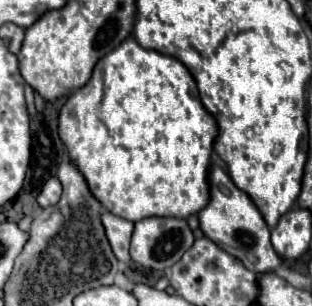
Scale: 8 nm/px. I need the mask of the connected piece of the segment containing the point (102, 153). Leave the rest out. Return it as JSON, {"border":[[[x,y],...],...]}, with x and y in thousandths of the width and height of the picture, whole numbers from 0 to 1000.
{"border":[[[433,124],[394,131],[304,209],[292,261],[247,288],[196,346],[183,425],[221,523],[260,556],[298,641],[369,706],[420,725],[478,706],[606,712],[670,660],[670,601],[657,575],[696,405],[651,353],[619,248],[554,183],[465,163]]]}

